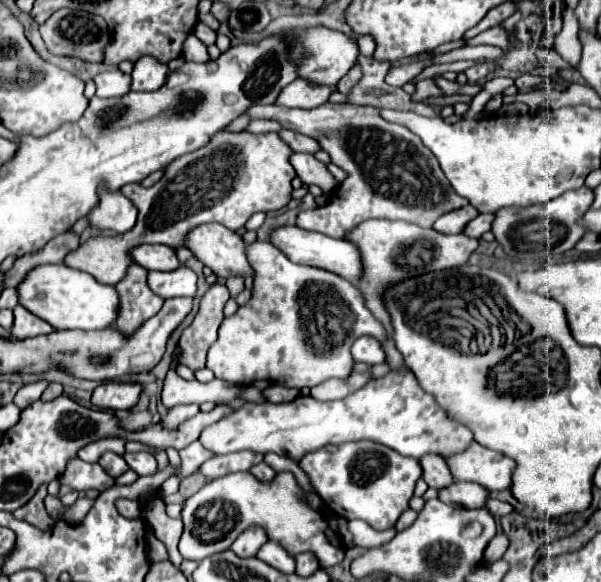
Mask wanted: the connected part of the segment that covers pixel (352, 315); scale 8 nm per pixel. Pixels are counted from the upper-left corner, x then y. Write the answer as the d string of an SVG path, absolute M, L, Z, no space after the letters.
M252 242L246 246L246 254L254 268L254 290L250 302L240 306L234 316L224 318L218 330L218 340L208 350L206 368L210 368L216 378L240 386L256 386L260 390L272 384L312 388L328 378L346 378L352 372L354 362L350 346L358 336L370 334L374 338L384 338L384 324L370 314L360 290L348 280L322 268L294 264L272 242Z

